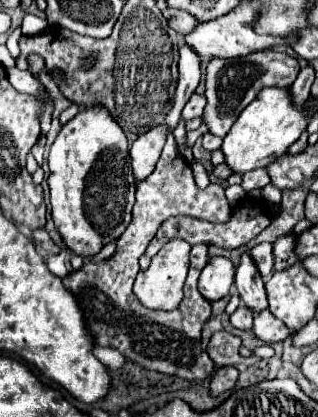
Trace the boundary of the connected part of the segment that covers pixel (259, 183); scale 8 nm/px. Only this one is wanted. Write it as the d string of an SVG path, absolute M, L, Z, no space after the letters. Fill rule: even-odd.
M254 170L254 172L246 172L242 174L242 188L246 192L252 192L252 190L260 190L264 188L266 184L270 184L270 176L266 170Z

